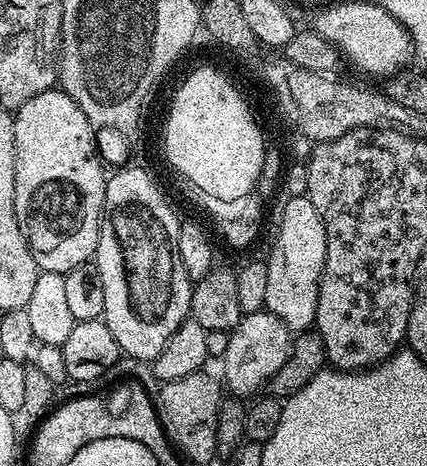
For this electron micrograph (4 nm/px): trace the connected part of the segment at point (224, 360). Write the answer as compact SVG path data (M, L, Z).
M263 311L245 314L229 336L227 351L220 358L221 380L229 392L230 389L234 392L231 394L235 398L247 399L246 397L250 396L253 398L259 392L257 389L261 385L263 388L270 378L276 375L276 371L280 371L280 367L284 367L287 357L290 356L292 330L276 315Z

